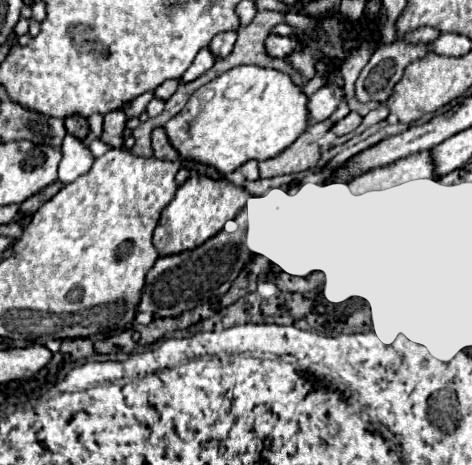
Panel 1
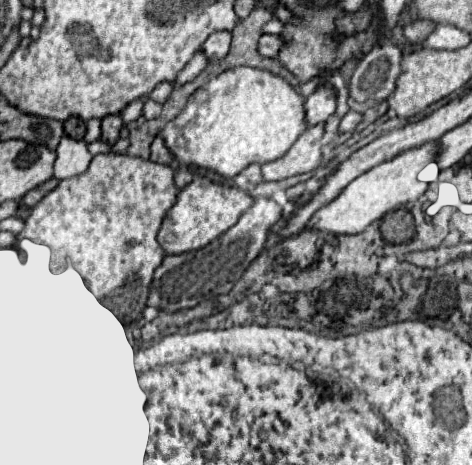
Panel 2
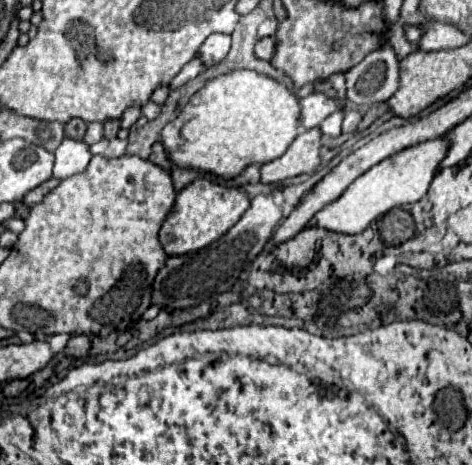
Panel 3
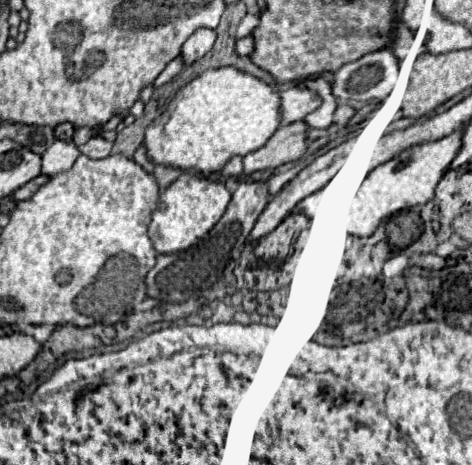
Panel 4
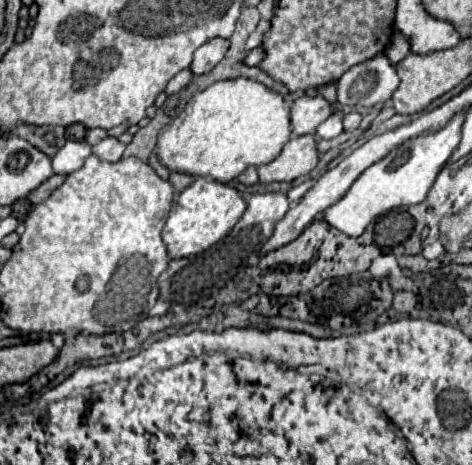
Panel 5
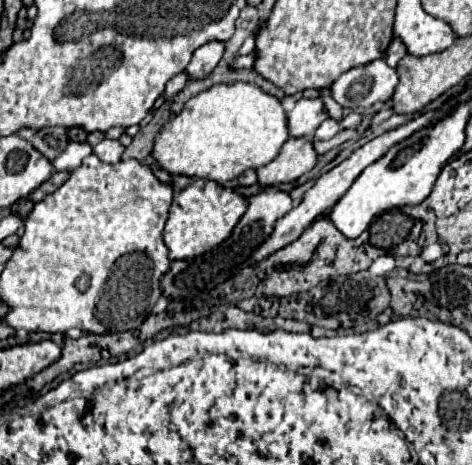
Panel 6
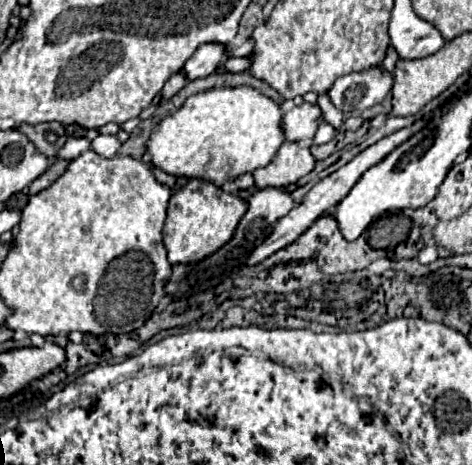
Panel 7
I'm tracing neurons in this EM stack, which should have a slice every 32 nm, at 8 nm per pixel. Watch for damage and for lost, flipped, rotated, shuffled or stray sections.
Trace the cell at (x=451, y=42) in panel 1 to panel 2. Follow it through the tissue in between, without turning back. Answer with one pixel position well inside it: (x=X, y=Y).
(x=446, y=37)

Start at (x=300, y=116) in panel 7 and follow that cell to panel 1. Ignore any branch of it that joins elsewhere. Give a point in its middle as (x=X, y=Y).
(x=325, y=102)

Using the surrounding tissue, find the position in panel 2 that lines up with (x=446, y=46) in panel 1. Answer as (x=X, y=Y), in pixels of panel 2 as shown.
(x=446, y=39)

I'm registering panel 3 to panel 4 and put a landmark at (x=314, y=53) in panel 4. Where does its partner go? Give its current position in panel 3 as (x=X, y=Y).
(x=325, y=56)

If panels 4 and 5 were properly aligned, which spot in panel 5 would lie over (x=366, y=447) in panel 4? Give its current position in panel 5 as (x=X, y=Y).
(x=356, y=440)

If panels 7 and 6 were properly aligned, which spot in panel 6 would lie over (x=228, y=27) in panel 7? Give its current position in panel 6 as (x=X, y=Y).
(x=225, y=29)

